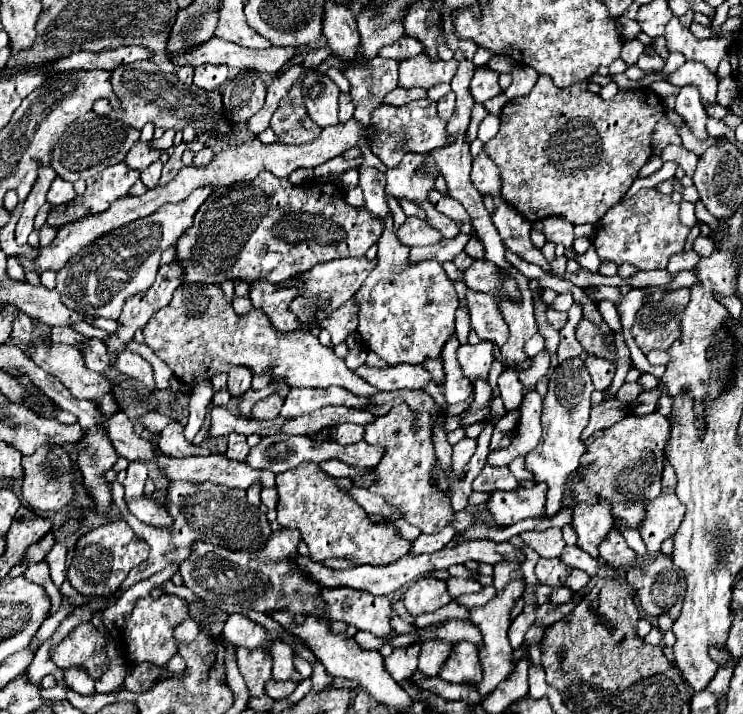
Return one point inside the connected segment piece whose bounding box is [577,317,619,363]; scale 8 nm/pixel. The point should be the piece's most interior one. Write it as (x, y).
(590, 336)

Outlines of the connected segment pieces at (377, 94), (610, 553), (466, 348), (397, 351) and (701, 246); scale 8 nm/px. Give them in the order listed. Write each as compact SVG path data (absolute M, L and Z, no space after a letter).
M375 57L363 67L349 67L343 75L351 83L349 95L355 103L355 119L367 127L371 111L383 101L383 97L397 87L397 61Z
M613 527L613 531L609 531L607 533L607 537L603 539L603 543L599 543L601 547L599 547L599 553L601 553L601 557L607 561L607 563L611 563L611 565L615 565L615 567L629 567L633 561L635 561L635 557L633 557L633 549L629 549L629 545L625 543L625 539L623 539L623 535Z
M481 341L477 345L461 345L459 347L459 363L463 367L463 373L471 381L475 381L475 377L487 379L489 367L495 361L491 351L493 351L491 341Z
M359 169L359 185L363 187L365 207L385 223L383 235L379 237L379 263L357 291L359 301L359 327L361 343L385 359L389 365L399 363L423 363L427 357L435 359L441 355L443 343L455 333L455 311L459 305L457 291L443 267L435 261L429 265L409 265L409 249L399 243L393 233L393 213L385 197L385 175L377 169Z
M697 237L693 249L695 249L701 257L711 257L711 253L713 253L713 241L709 241L709 237Z

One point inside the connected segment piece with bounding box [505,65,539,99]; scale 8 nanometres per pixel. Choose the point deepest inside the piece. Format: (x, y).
(524, 78)

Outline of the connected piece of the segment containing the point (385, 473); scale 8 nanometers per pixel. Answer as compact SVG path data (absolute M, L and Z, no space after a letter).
M401 403L393 407L391 413L379 417L375 423L365 427L365 441L371 445L385 447L383 461L375 467L379 475L379 483L369 491L383 495L387 503L397 505L403 511L403 519L407 519L411 525L417 525L423 533L439 533L447 525L447 521L453 521L457 531L467 531L475 525L475 517L467 511L461 511L459 515L451 515L451 507L447 507L443 495L439 495L439 491L431 487L435 449L431 439L431 421L427 413L413 417L407 403Z

